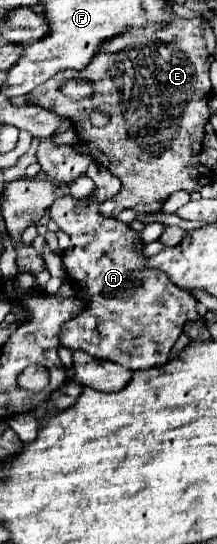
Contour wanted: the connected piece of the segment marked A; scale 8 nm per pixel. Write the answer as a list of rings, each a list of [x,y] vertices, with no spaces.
[[[90,164],[86,172],[96,188],[90,196],[74,200],[56,200],[50,206],[50,218],[70,236],[70,246],[62,252],[62,264],[68,278],[78,288],[84,308],[78,316],[62,324],[60,344],[80,348],[94,358],[110,360],[128,370],[146,370],[166,364],[176,338],[186,320],[196,320],[196,298],[174,286],[158,268],[148,268],[140,232],[132,226],[100,214],[100,204],[114,196],[114,176],[100,164]]]

